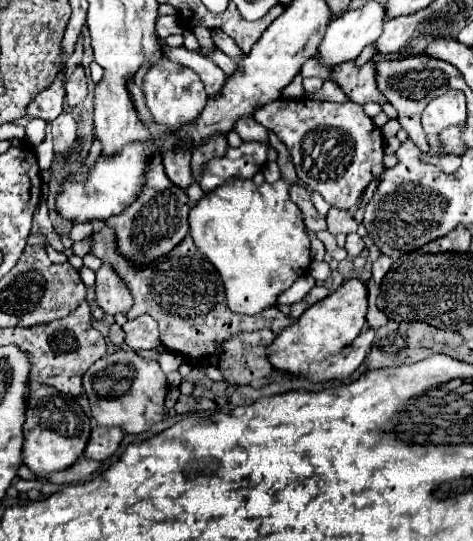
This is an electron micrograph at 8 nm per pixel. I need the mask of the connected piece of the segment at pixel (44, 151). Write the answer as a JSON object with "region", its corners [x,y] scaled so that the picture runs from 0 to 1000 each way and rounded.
{"region":[[[101,226],[101,237],[97,237],[97,259],[89,266],[80,266],[72,274],[76,288],[80,288],[80,299],[85,299],[85,314],[101,314],[106,303],[110,303],[110,292],[114,292],[114,281],[110,281],[110,248],[106,248],[106,226]]]}

